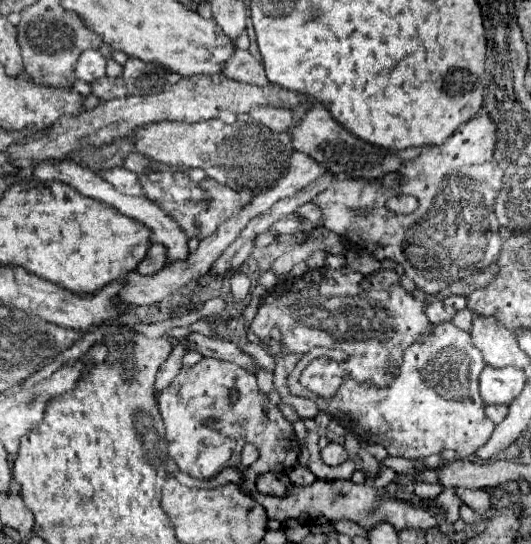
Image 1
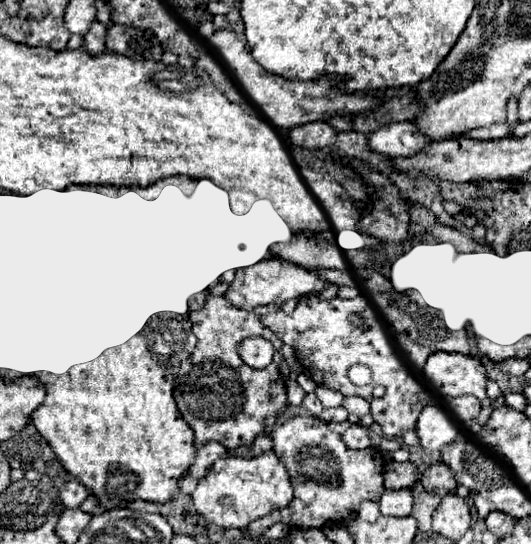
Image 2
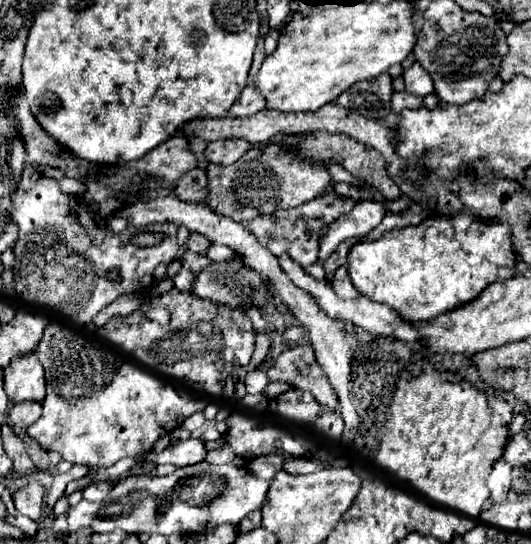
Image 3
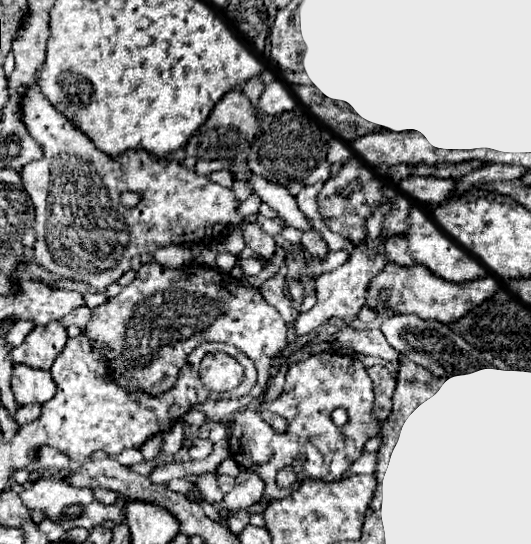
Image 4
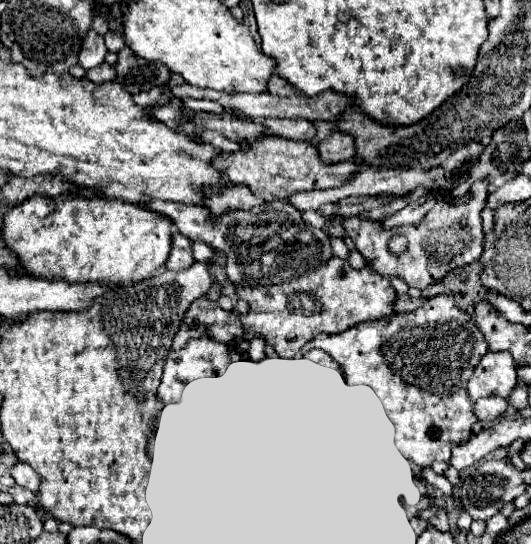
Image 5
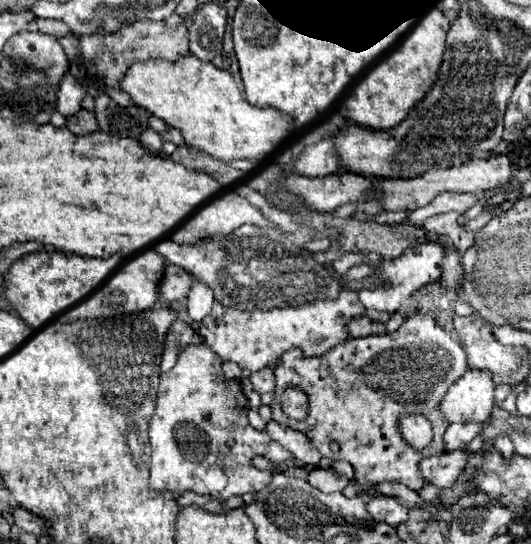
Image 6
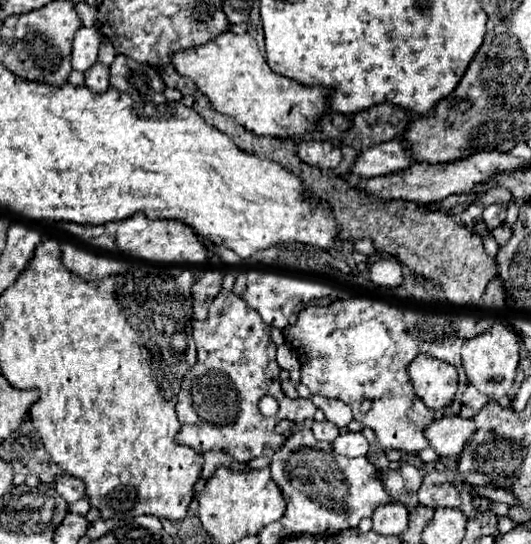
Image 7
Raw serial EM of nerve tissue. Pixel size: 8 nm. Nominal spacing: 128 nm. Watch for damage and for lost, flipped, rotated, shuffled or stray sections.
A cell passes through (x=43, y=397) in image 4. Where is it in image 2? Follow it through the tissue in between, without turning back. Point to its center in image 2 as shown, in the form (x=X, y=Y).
(x=447, y=375)

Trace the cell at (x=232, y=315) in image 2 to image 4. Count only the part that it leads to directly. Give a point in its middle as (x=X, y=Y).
(x=313, y=387)

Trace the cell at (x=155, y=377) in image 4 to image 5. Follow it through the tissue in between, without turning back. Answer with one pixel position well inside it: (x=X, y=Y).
(x=335, y=298)

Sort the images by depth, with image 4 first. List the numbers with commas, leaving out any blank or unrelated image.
4, 1, 3, 5, 6, 7, 2

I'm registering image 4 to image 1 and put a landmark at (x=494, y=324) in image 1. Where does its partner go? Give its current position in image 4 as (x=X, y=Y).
(x=40, y=320)

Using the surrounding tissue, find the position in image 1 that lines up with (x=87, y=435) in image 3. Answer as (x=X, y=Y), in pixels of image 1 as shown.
(x=432, y=433)

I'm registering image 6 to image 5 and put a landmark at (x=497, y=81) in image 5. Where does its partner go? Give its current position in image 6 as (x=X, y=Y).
(x=467, y=101)

